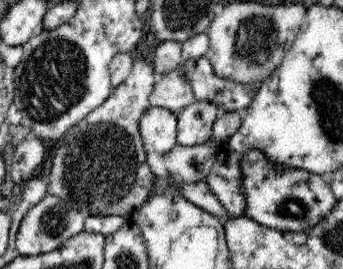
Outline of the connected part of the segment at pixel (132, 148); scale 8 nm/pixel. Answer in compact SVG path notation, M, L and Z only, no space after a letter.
M133 52L130 75L118 88L114 88L110 97L94 111L71 127L58 141L58 151L54 155L49 172L48 193L56 195L72 204L73 208L87 216L117 215L130 217L148 198L152 187L152 169L146 163L146 152L142 145L142 136L138 125L140 118L151 106L149 97L152 94L158 75L153 68L152 59Z

